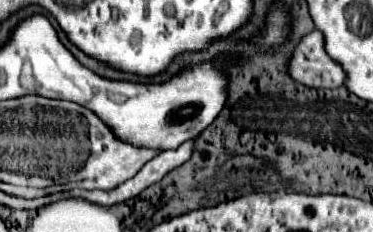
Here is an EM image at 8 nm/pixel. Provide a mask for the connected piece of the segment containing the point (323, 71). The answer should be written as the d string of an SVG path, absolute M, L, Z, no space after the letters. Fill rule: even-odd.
M312 31L300 39L288 61L288 75L306 87L336 89L344 85L344 71L324 51L324 35Z

